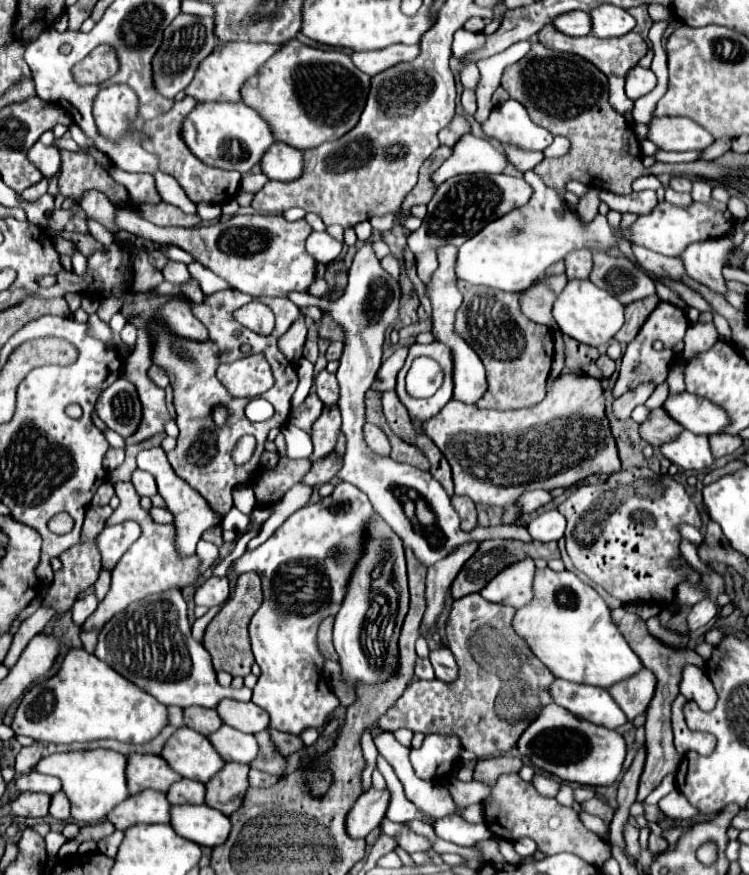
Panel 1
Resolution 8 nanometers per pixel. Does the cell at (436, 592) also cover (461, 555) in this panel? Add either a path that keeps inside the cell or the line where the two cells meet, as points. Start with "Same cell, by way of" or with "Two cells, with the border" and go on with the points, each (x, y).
Same cell, by way of (443, 574)

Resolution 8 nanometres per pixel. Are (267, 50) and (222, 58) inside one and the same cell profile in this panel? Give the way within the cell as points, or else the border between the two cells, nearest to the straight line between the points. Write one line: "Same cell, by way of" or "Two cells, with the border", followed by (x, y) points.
Same cell, by way of (245, 58)

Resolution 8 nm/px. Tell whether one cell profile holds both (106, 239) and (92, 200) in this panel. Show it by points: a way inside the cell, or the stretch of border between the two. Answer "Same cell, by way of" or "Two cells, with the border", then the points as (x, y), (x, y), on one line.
Two cells, with the border (88, 218), (98, 221), (99, 223), (101, 223), (101, 225), (104, 225), (107, 229), (109, 229), (109, 231), (114, 236)

